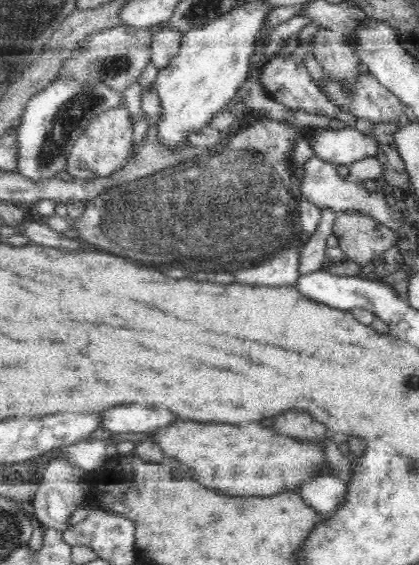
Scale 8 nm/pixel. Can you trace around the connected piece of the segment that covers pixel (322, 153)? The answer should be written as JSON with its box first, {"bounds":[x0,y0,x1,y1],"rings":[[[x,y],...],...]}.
{"bounds":[305,126,379,168],"rings":[[[347,126],[343,130],[309,130],[305,138],[311,141],[315,157],[333,163],[338,168],[347,167],[351,162],[363,160],[367,156],[375,157],[379,150],[373,134],[367,136],[353,126]]]}

